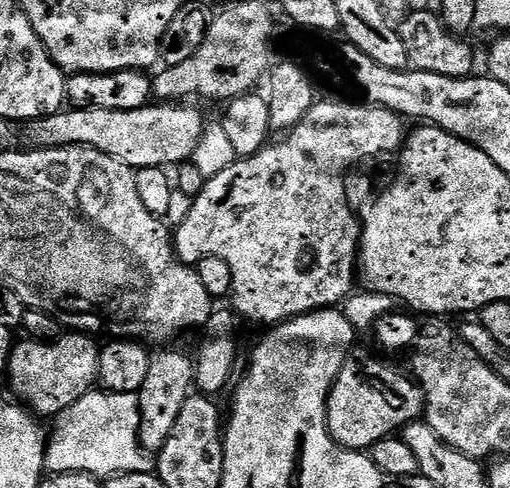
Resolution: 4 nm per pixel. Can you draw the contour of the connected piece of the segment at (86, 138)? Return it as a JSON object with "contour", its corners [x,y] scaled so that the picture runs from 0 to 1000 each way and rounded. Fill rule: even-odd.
{"contour":[[[302,209],[275,225],[165,225],[163,221],[137,221],[108,240],[114,256],[106,262],[104,301],[131,303],[147,295],[159,303],[196,307],[196,316],[212,316],[251,342],[265,348],[273,344],[331,346],[335,340],[363,336],[375,326],[378,311],[392,291],[400,264],[396,230],[388,221],[373,221],[365,209]]]}

